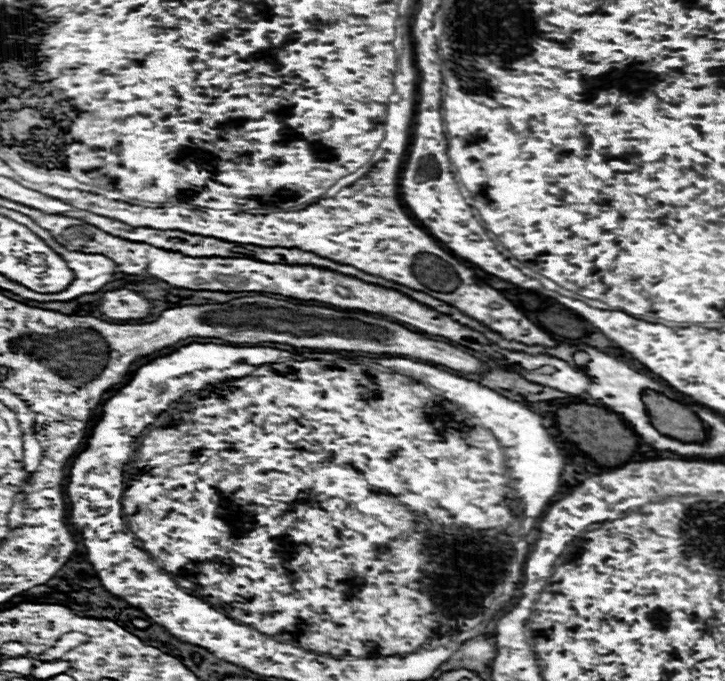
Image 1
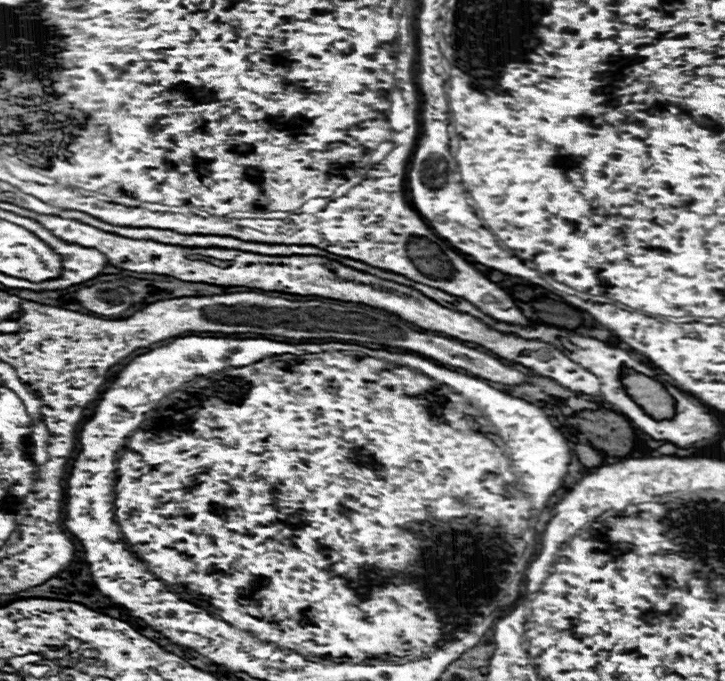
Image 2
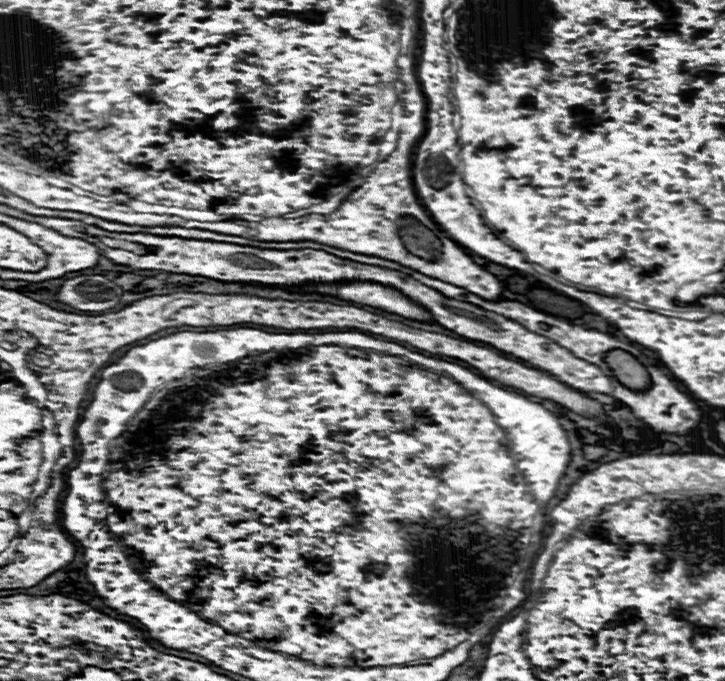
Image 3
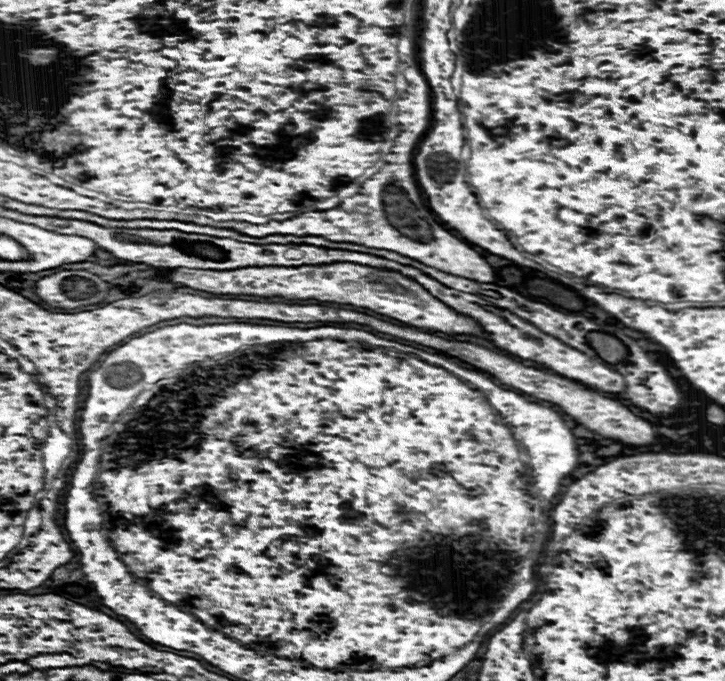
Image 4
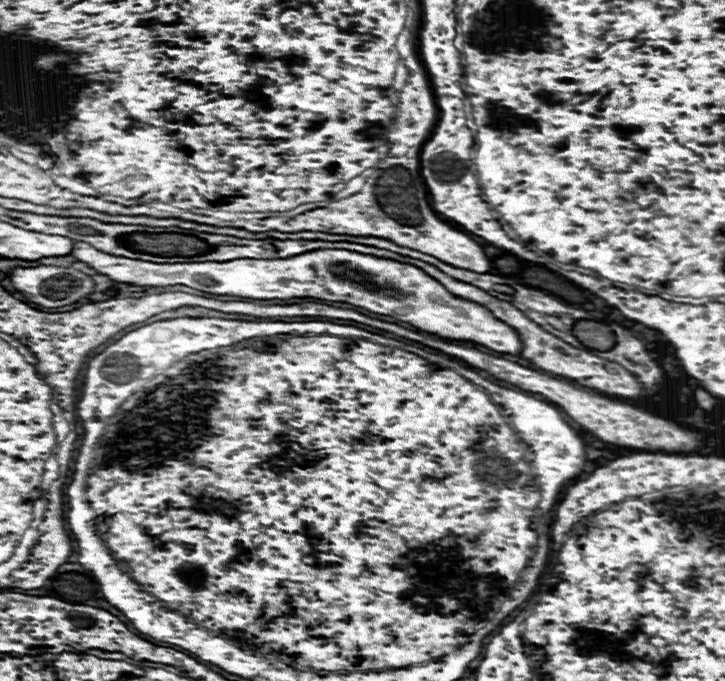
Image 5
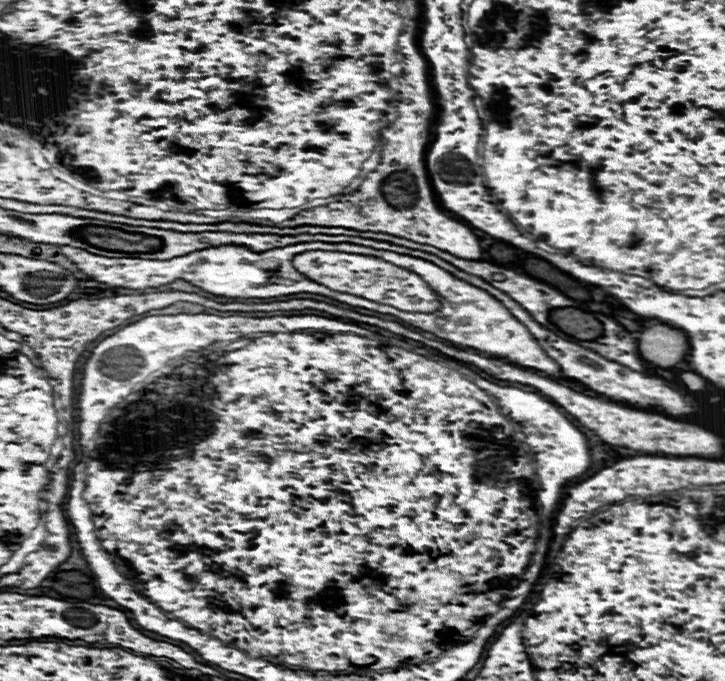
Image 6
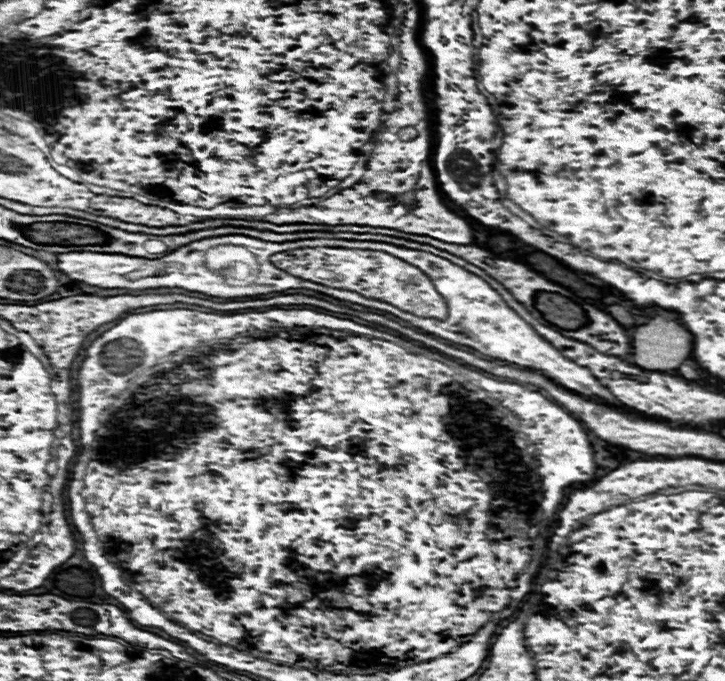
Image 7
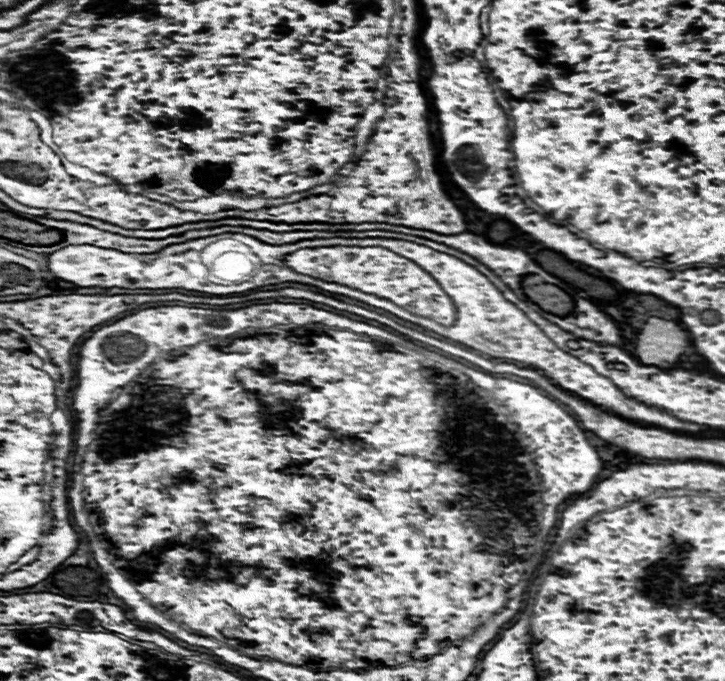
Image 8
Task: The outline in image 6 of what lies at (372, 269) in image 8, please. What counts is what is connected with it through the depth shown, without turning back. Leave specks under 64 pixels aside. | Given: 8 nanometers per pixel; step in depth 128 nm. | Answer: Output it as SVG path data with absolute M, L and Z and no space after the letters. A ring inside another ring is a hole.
M304 252L294 258L294 266L310 276L310 280L318 280L320 284L336 290L336 292L348 292L356 294L380 304L394 306L398 310L406 312L434 312L440 308L440 302L436 300L434 292L412 272L406 272L394 264L388 264L384 260L372 258L372 256L360 256L360 254L346 254L346 252Z

